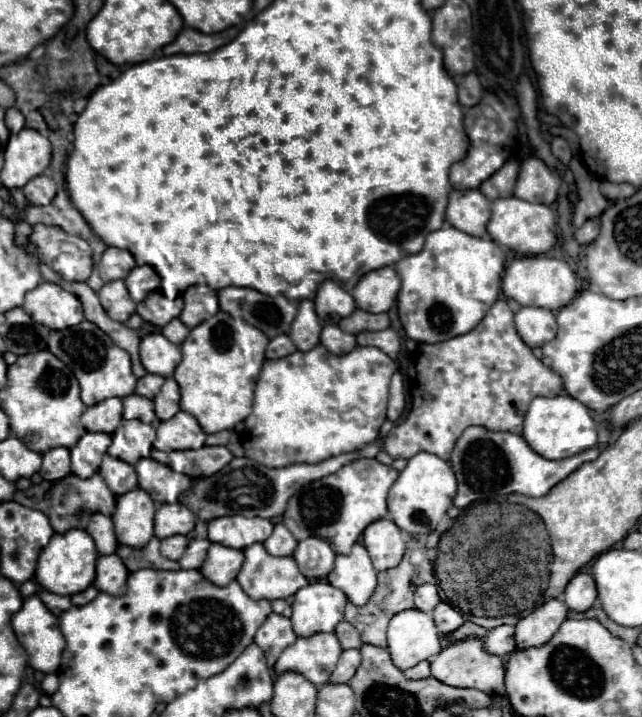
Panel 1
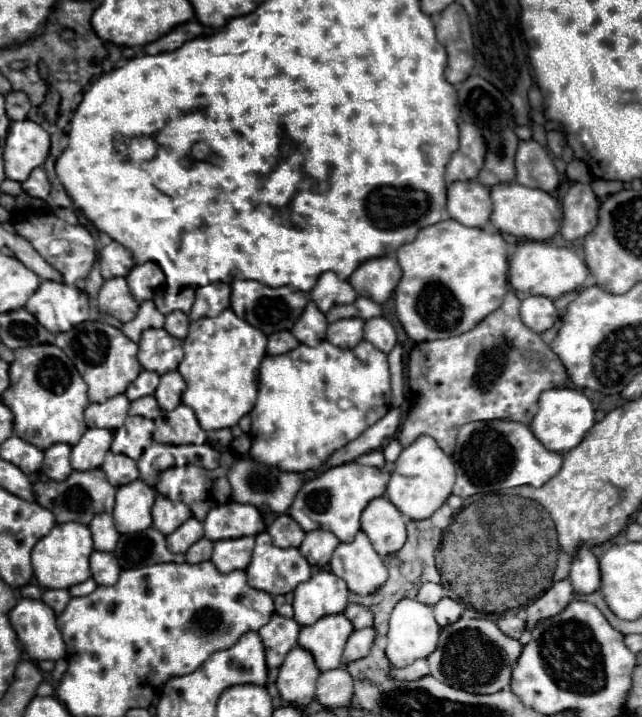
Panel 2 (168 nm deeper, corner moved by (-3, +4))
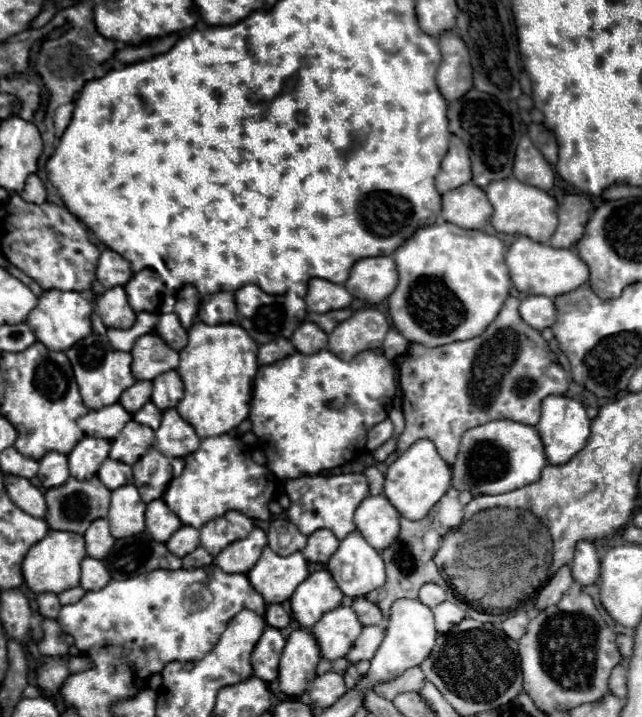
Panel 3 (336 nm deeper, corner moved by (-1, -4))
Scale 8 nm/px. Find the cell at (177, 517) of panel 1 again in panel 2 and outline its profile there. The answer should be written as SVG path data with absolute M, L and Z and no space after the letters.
M157 495L157 503L153 503L153 525L163 535L173 533L181 523L185 523L191 517L191 511L185 503L165 499L163 495Z

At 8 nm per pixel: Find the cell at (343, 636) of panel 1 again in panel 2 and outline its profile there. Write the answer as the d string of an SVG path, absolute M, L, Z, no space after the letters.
M349 603L345 607L345 617L355 625L355 629L363 629L363 627L371 627L373 625L373 613L357 603Z

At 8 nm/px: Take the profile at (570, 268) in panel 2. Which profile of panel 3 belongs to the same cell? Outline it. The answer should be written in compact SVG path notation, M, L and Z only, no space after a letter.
M517 237L517 241L509 247L507 267L515 289L523 295L545 295L555 299L557 295L575 291L589 281L587 265L579 259L575 249L555 249L551 245L535 243L527 237Z

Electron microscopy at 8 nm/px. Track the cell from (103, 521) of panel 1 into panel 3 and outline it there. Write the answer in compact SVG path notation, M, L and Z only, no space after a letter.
M95 519L95 523L91 523L91 527L85 531L83 537L85 537L85 545L87 545L87 555L95 557L95 559L103 559L115 543L115 539L109 531L107 519Z

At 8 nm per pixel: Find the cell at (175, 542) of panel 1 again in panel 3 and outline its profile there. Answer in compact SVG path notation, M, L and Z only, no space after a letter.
M183 525L179 531L175 531L175 535L171 535L165 545L175 557L185 557L199 547L199 531L195 527Z

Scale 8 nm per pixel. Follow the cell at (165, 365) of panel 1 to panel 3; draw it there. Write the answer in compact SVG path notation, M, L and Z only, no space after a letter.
M155 333L139 337L131 349L131 355L133 355L131 371L133 371L135 379L153 381L157 375L179 367L179 353L175 349L171 349Z

